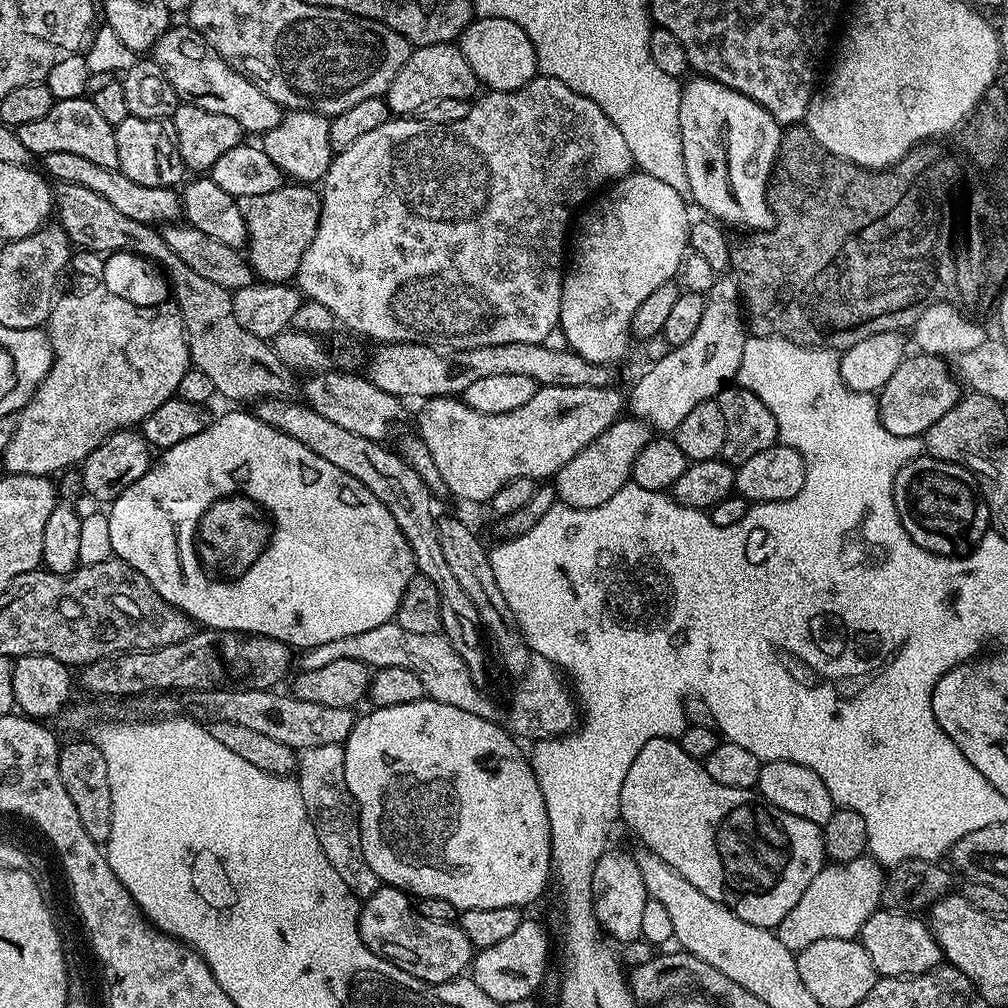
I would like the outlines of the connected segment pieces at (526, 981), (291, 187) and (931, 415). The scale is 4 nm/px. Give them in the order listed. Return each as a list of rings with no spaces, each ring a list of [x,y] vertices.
[[[521,919],[518,930],[495,946],[479,949],[470,965],[470,979],[494,1002],[507,1006],[510,1002],[532,1000],[548,972],[548,936],[536,920]]]
[[[285,182],[278,190],[270,190],[270,194],[239,197],[242,217],[248,227],[246,259],[261,281],[269,284],[295,281],[302,254],[306,254],[310,242],[314,242],[318,230],[321,199],[315,187],[299,182]]]
[[[909,355],[901,362],[898,370],[894,370],[894,375],[890,377],[890,382],[886,382],[886,386],[881,388],[878,393],[880,421],[882,426],[886,426],[886,430],[890,430],[890,434],[923,437],[924,433],[930,430],[930,426],[934,426],[934,422],[938,422],[938,418],[942,418],[942,414],[946,414],[946,410],[950,410],[950,406],[954,406],[960,401],[962,395],[961,381],[954,375],[953,369],[945,357],[915,355]]]

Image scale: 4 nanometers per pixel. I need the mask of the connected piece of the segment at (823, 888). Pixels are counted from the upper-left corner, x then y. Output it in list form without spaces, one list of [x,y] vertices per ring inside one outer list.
[[[868,854],[845,864],[829,863],[816,875],[814,882],[806,886],[806,894],[798,898],[794,910],[790,910],[790,914],[786,914],[786,918],[782,918],[780,925],[774,929],[782,946],[795,954],[822,938],[851,940],[859,937],[866,918],[881,907],[880,895],[885,875],[885,869]]]

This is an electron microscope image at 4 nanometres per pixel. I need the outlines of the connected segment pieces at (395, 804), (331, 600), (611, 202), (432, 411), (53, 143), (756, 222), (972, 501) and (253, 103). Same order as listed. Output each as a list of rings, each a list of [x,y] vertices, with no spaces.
[[[427,698],[418,702],[410,702],[406,706],[386,706],[385,708],[373,707],[369,716],[361,715],[356,721],[356,725],[350,730],[347,740],[344,741],[344,757],[346,758],[346,786],[350,786],[350,794],[354,798],[354,802],[360,811],[360,833],[362,834],[362,854],[366,854],[366,862],[370,862],[370,870],[374,870],[374,874],[389,888],[401,888],[403,892],[411,894],[413,897],[419,898],[442,898],[446,902],[450,902],[460,912],[466,910],[494,910],[498,906],[510,906],[511,908],[523,909],[524,904],[532,904],[540,895],[543,894],[544,888],[540,884],[549,883],[552,876],[552,867],[554,861],[552,859],[552,843],[550,842],[550,818],[546,810],[546,802],[542,798],[542,790],[538,786],[538,778],[534,774],[529,757],[520,753],[520,748],[515,739],[503,727],[499,728],[496,720],[487,720],[478,714],[466,714],[466,710],[458,710],[458,706],[446,706],[437,700],[429,700]]]
[[[251,411],[228,412],[225,416],[217,415],[212,423],[206,426],[206,430],[202,430],[202,434],[194,434],[194,438],[186,438],[186,442],[178,442],[178,446],[170,446],[163,449],[157,456],[160,457],[157,460],[155,457],[149,463],[146,474],[142,474],[142,478],[138,478],[138,482],[134,482],[134,486],[130,486],[130,490],[123,492],[117,500],[111,501],[109,508],[112,509],[107,509],[106,515],[110,522],[112,555],[115,559],[129,564],[134,570],[138,570],[138,574],[142,574],[142,578],[146,578],[146,582],[150,582],[150,586],[154,586],[154,590],[158,590],[158,594],[167,604],[184,613],[189,620],[195,622],[201,629],[213,632],[258,634],[266,638],[274,638],[293,650],[303,650],[314,646],[322,646],[322,642],[334,642],[338,638],[350,638],[354,634],[363,634],[365,630],[374,630],[374,626],[387,624],[395,617],[398,610],[398,602],[402,602],[402,594],[406,590],[410,578],[417,575],[414,554],[412,553],[410,542],[406,542],[406,534],[402,534],[402,530],[398,530],[398,522],[394,522],[394,514],[390,514],[390,510],[386,510],[386,506],[382,506],[382,502],[378,502],[378,498],[374,498],[374,494],[370,494],[370,490],[366,490],[366,486],[362,486],[362,482],[358,482],[358,478],[346,474],[346,470],[338,470],[338,466],[334,466],[334,462],[314,454],[314,450],[302,446],[302,442],[298,442],[298,438],[290,438],[290,434],[286,434],[266,422],[262,422]]]
[[[633,170],[618,181],[607,185],[606,190],[601,191],[583,209],[584,212],[580,216],[580,225],[575,225],[574,235],[570,240],[570,259],[566,264],[564,273],[564,281],[562,282],[562,302],[560,303],[560,322],[559,327],[566,334],[566,342],[571,351],[577,352],[586,362],[594,362],[601,366],[613,366],[619,360],[624,360],[628,356],[628,347],[634,344],[632,331],[632,319],[634,314],[642,306],[642,302],[646,302],[646,294],[651,294],[652,291],[658,290],[658,286],[662,286],[667,280],[673,279],[680,271],[680,263],[684,261],[688,247],[688,230],[690,227],[690,215],[688,216],[688,208],[684,205],[685,193],[679,187],[670,186],[666,182],[661,182],[660,179],[654,178],[650,174]]]
[[[540,386],[530,402],[518,406],[518,410],[510,410],[510,414],[482,414],[482,410],[466,406],[463,399],[455,396],[433,396],[431,400],[423,401],[421,408],[424,409],[420,412],[418,435],[422,442],[426,442],[430,458],[434,458],[434,466],[438,466],[438,474],[442,474],[445,489],[460,500],[480,504],[483,500],[484,503],[491,502],[494,494],[514,478],[544,482],[555,477],[556,472],[578,454],[578,450],[590,446],[598,434],[609,431],[621,419],[623,412],[620,411],[625,411],[626,396],[616,386]]]
[[[79,96],[69,100],[57,100],[53,103],[50,114],[38,118],[38,122],[26,122],[26,126],[16,129],[22,146],[33,157],[43,158],[51,152],[78,154],[98,166],[118,168],[118,142],[113,124],[106,122],[102,114],[94,107],[90,98]]]
[[[697,75],[696,80],[692,80],[688,85],[681,87],[678,92],[678,103],[676,106],[676,127],[678,129],[678,139],[682,142],[682,158],[684,159],[684,171],[686,172],[686,188],[696,199],[696,204],[700,208],[705,208],[707,215],[721,225],[732,228],[752,228],[748,230],[767,230],[772,227],[772,211],[768,208],[768,177],[772,174],[772,164],[776,161],[776,151],[780,145],[782,135],[781,125],[776,123],[774,117],[770,115],[758,102],[746,98],[746,94],[738,94],[738,90],[730,90],[730,86],[722,86],[722,82],[711,80],[708,76]]]
[[[922,454],[898,470],[892,493],[906,534],[927,552],[939,556],[967,554],[980,545],[980,539],[990,530],[988,503],[980,493],[980,484],[975,474],[960,464]]]
[[[170,26],[156,40],[154,59],[158,66],[170,78],[170,86],[180,95],[181,101],[202,106],[202,110],[214,110],[214,114],[226,114],[234,118],[245,133],[263,134],[278,126],[282,109],[275,104],[253,80],[244,73],[232,68],[206,42],[201,32],[195,32],[190,26],[176,28]]]

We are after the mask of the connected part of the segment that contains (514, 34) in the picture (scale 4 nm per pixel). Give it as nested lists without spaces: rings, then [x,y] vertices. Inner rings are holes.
[[[489,16],[473,19],[464,35],[460,37],[458,47],[466,62],[470,62],[470,70],[474,70],[477,81],[483,87],[485,84],[485,89],[513,92],[527,86],[538,75],[536,51],[530,38],[526,38],[526,30],[522,30],[518,22]]]

